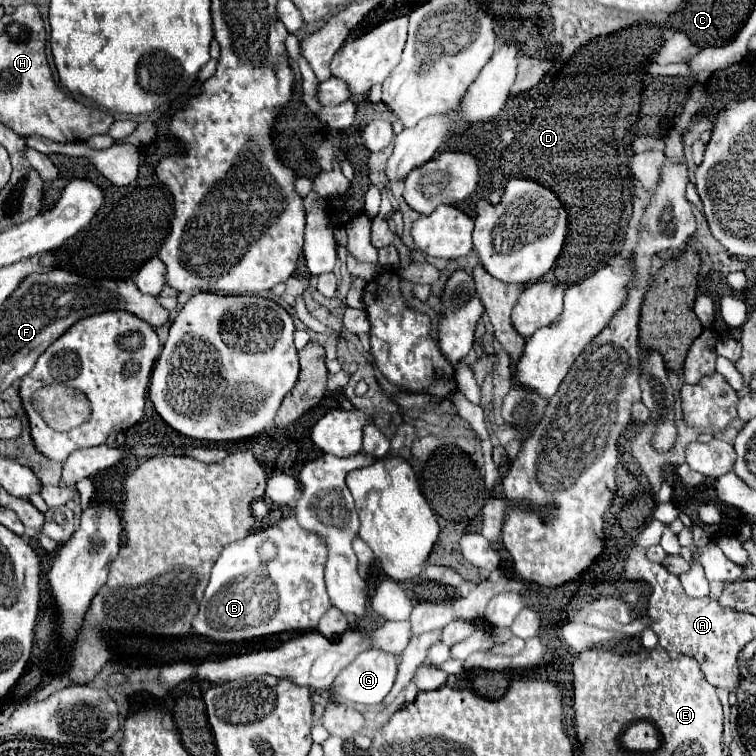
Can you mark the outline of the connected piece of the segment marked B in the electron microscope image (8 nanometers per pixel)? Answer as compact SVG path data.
M294 516L286 517L264 531L250 533L248 537L226 545L212 567L208 587L198 605L198 615L192 621L192 633L218 643L240 643L282 631L316 629L320 617L330 609L330 599L324 585L326 555L328 553L324 541L318 539L314 531L302 529Z

